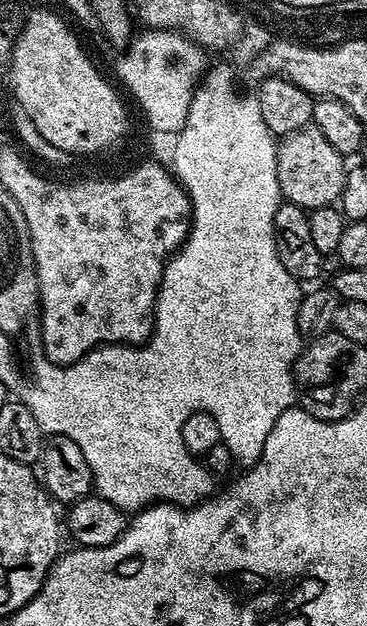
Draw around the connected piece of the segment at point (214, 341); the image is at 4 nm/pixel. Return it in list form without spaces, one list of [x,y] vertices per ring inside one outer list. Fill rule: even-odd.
[[[221,63],[204,74],[195,90],[189,107],[186,123],[176,136],[177,144],[173,147],[173,163],[171,170],[177,176],[177,182],[185,188],[189,195],[191,208],[191,226],[189,237],[181,244],[179,250],[165,265],[161,278],[161,289],[157,293],[157,310],[153,316],[153,333],[144,345],[126,345],[124,343],[106,343],[104,347],[95,347],[84,357],[74,363],[50,363],[41,357],[33,367],[33,380],[25,387],[23,402],[31,413],[35,413],[35,421],[39,421],[42,432],[46,436],[62,435],[71,437],[79,449],[83,449],[83,457],[87,457],[87,465],[91,465],[93,486],[96,494],[102,499],[111,501],[120,511],[136,513],[154,503],[172,503],[183,508],[190,508],[204,503],[210,498],[209,479],[211,472],[203,465],[200,458],[194,457],[183,445],[183,421],[196,411],[206,411],[219,421],[221,442],[233,454],[238,464],[252,465],[259,461],[263,449],[267,445],[267,437],[271,429],[275,429],[275,421],[283,417],[283,413],[294,406],[299,392],[295,382],[295,364],[303,350],[303,336],[297,324],[297,314],[303,294],[299,280],[279,261],[279,253],[275,245],[275,213],[281,207],[283,196],[279,189],[277,176],[277,143],[267,129],[255,97],[245,97],[237,91],[234,69],[227,63]]]

